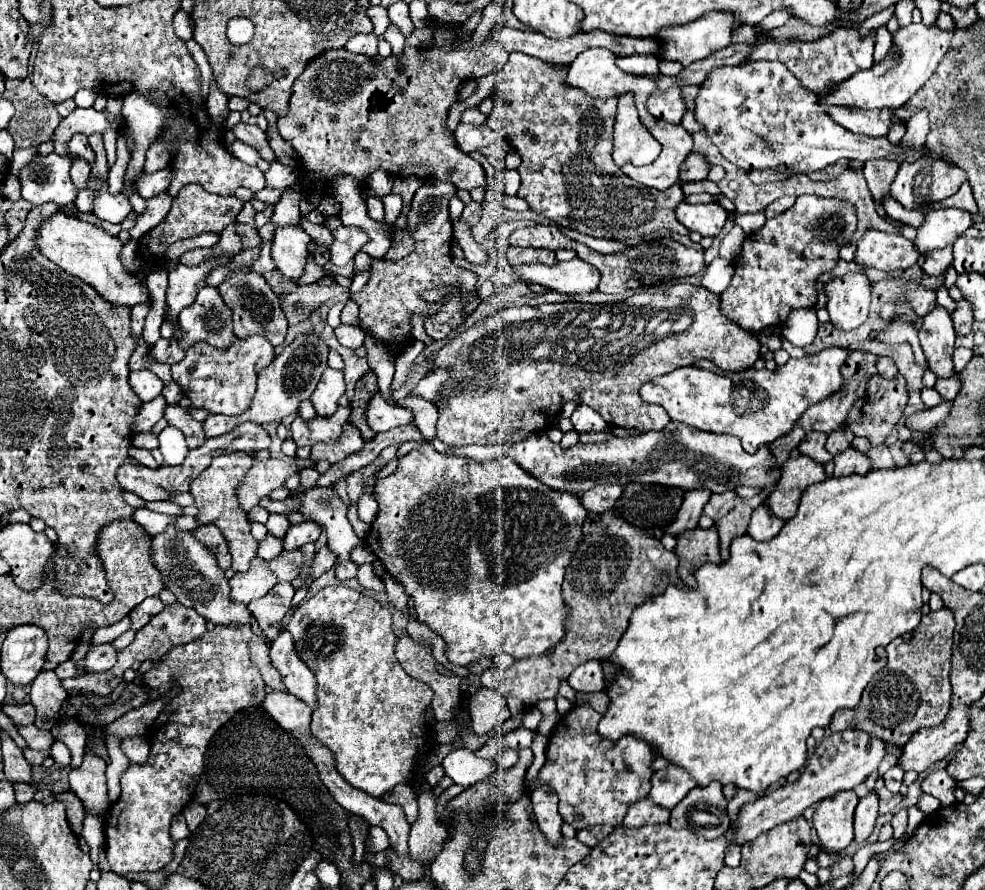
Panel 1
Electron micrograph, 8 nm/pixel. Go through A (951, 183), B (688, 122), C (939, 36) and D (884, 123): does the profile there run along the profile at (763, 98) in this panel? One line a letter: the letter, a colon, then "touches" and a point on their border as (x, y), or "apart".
A: touches (922, 158)
B: touches (698, 120)
C: touches (820, 107)
D: touches (851, 131)

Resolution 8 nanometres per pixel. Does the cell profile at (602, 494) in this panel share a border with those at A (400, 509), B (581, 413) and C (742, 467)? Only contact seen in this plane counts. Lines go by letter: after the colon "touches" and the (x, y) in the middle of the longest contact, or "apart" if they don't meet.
A: touches (584, 506)
B: apart
C: touches (602, 484)

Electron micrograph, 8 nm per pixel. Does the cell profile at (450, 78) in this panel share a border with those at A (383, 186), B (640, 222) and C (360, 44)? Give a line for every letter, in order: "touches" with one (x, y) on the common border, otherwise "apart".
A: touches (379, 169)
B: touches (504, 64)
C: touches (359, 53)

